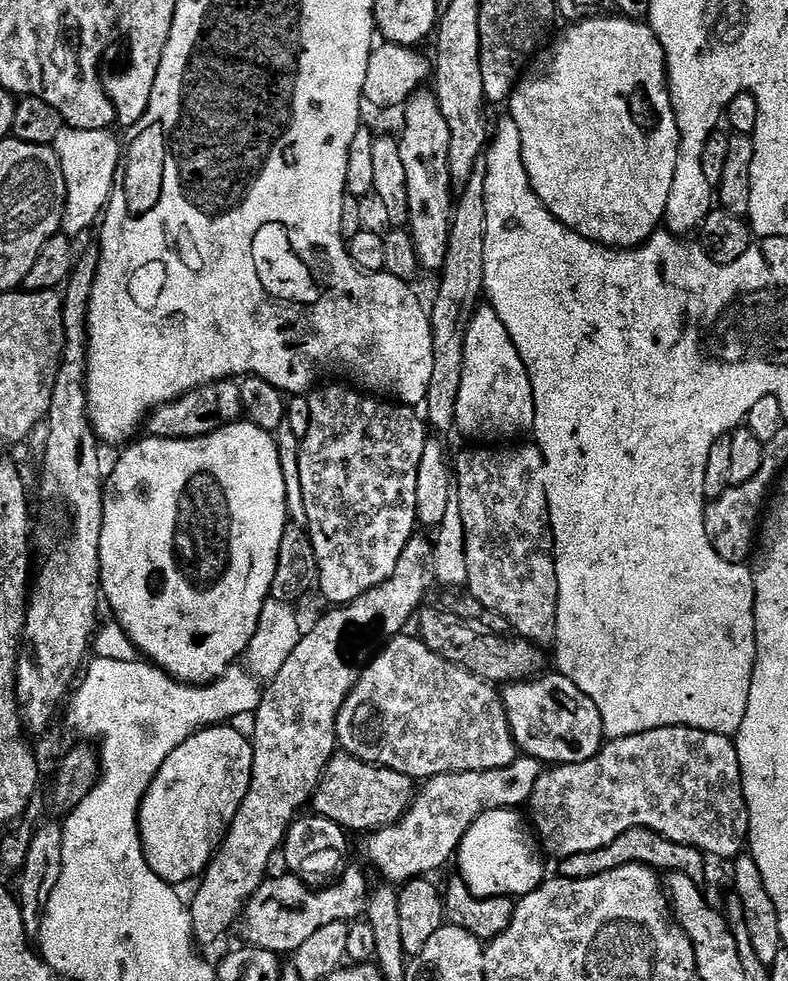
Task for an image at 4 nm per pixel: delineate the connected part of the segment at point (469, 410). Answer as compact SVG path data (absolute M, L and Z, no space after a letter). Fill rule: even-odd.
M490 306L477 307L476 312L472 315L472 319L468 321L468 329L466 330L466 338L464 339L464 365L462 366L462 384L458 386L458 402L456 403L456 422L455 431L461 432L464 436L469 436L472 442L512 442L517 438L524 438L532 432L534 426L534 390L530 386L530 378L526 366L522 362L522 358L518 354L518 350L514 346L514 342L510 338L510 334L506 330L506 326L502 326L502 318L498 318L498 314Z

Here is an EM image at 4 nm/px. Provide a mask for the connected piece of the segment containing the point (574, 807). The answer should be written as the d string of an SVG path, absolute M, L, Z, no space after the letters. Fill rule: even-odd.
M670 726L658 730L646 730L642 734L634 734L626 738L608 740L601 748L600 753L586 762L581 764L557 764L549 767L547 770L541 771L538 786L534 786L534 794L528 799L527 807L532 808L530 824L538 837L539 847L549 857L556 856L555 858L586 854L590 850L598 850L602 846L614 842L614 838L626 834L626 830L634 830L635 828L648 828L651 832L657 832L666 838L670 838L670 842L678 842L682 846L697 848L704 853L705 857L717 856L718 859L728 860L728 862L735 861L745 851L748 843L748 807L746 806L744 787L742 786L742 770L738 762L738 750L733 737L714 734L697 728Z

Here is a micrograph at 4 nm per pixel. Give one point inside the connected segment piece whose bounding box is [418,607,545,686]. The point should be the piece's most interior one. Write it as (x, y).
(494, 657)

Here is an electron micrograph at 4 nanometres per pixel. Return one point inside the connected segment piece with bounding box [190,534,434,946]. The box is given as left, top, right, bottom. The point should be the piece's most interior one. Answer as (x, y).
(295, 740)

